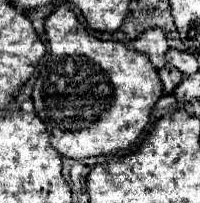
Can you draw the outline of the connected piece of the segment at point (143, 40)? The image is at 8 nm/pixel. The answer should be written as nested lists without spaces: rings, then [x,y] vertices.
[[[150,28],[146,32],[142,32],[134,42],[132,46],[138,50],[138,52],[144,52],[150,56],[150,62],[154,64],[154,68],[162,68],[166,64],[166,50],[168,50],[168,44],[166,44],[166,36],[164,32],[160,32],[158,28]]]

